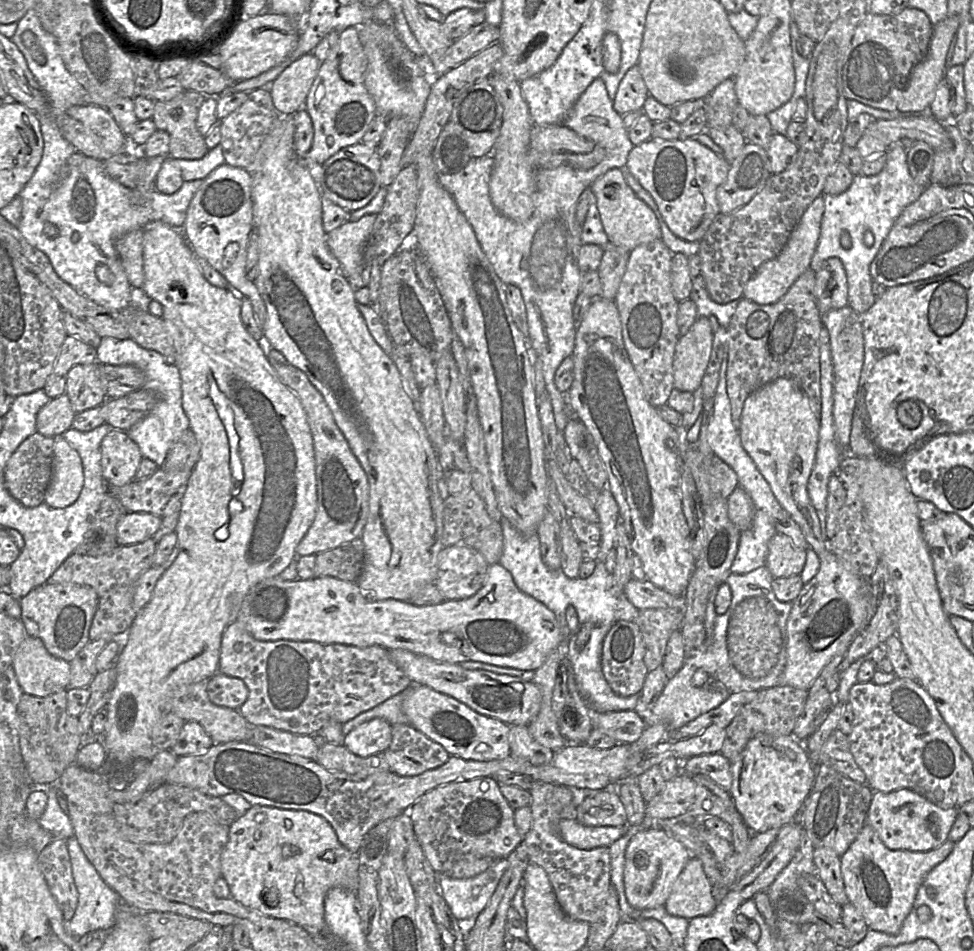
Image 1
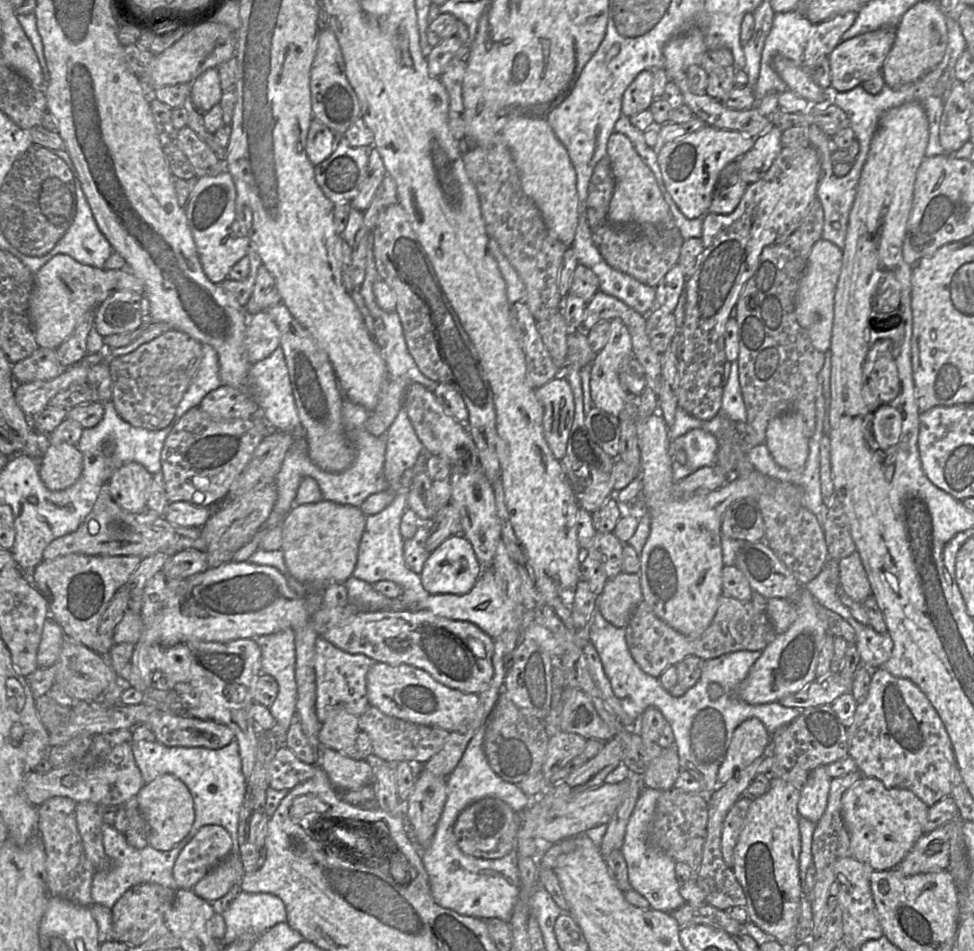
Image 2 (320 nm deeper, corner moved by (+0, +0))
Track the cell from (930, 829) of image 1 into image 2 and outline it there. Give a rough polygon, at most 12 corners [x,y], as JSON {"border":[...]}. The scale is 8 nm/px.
{"border":[[863,776],[842,796],[852,856],[896,868],[929,807]]}

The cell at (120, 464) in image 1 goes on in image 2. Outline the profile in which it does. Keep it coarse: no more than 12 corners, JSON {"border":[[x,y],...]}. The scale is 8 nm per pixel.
{"border":[[130,462],[108,480],[122,509],[146,510],[152,474]]}

